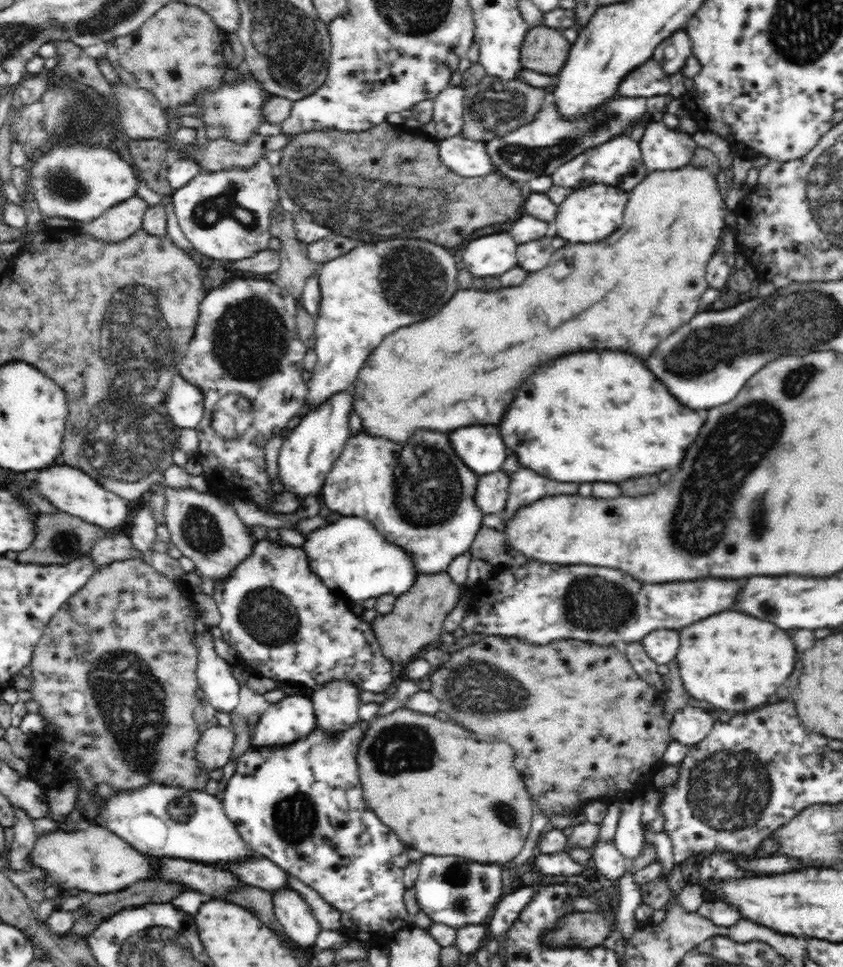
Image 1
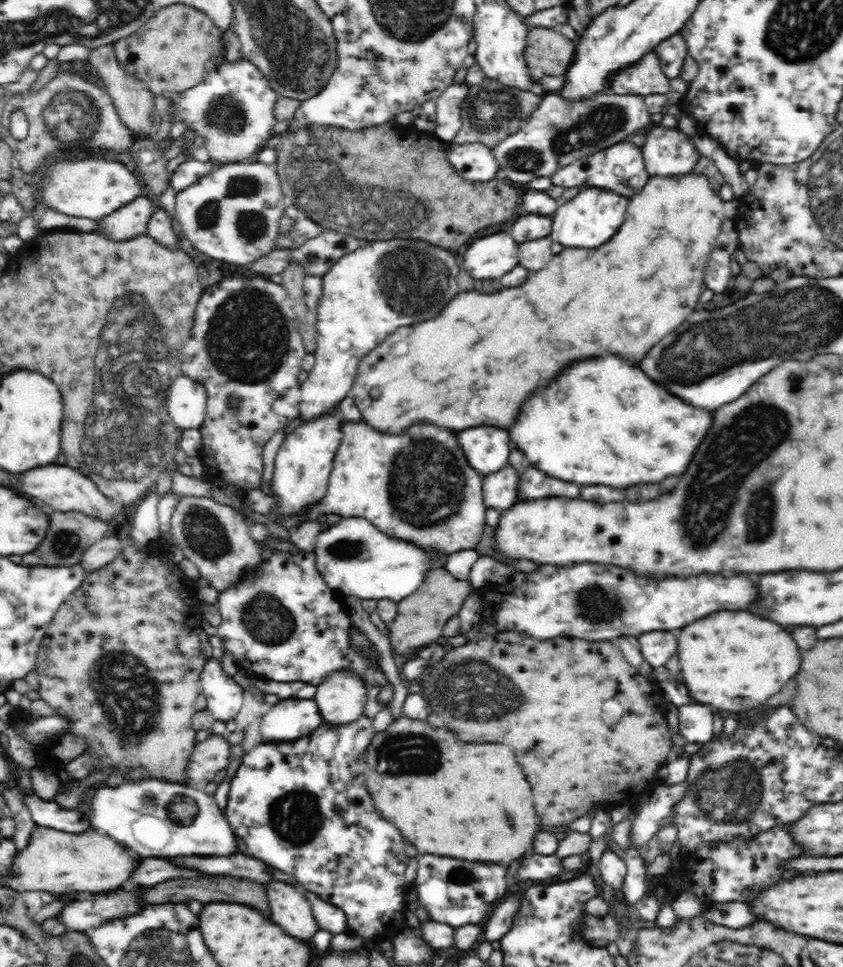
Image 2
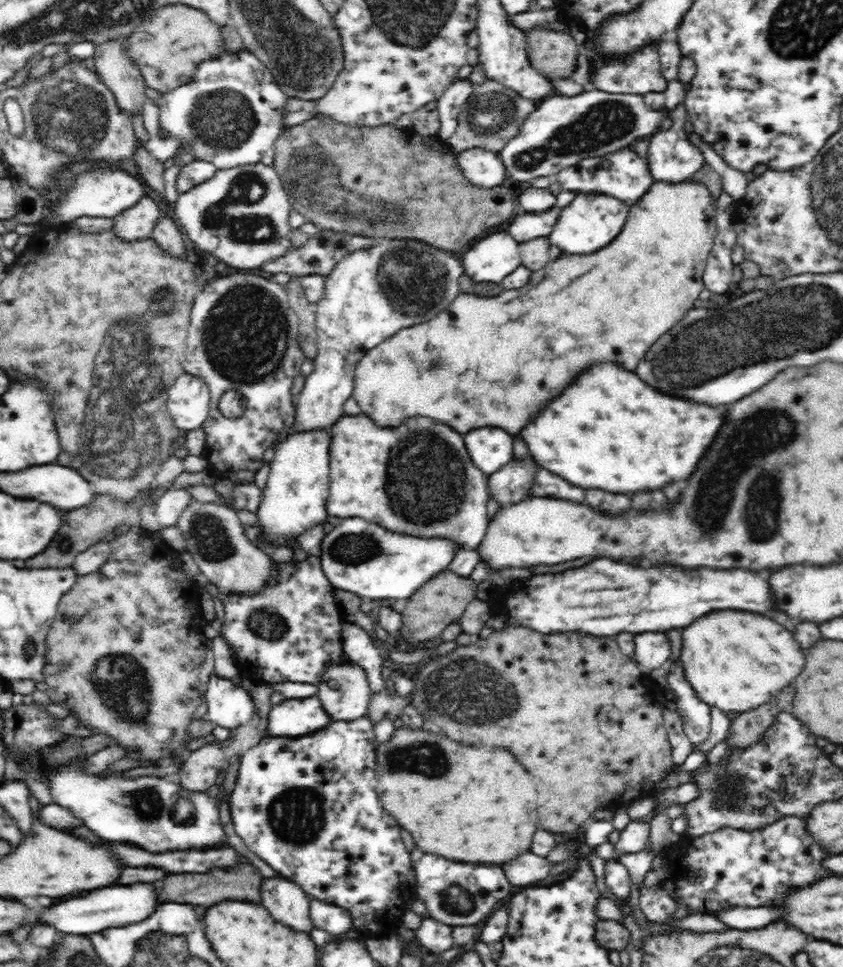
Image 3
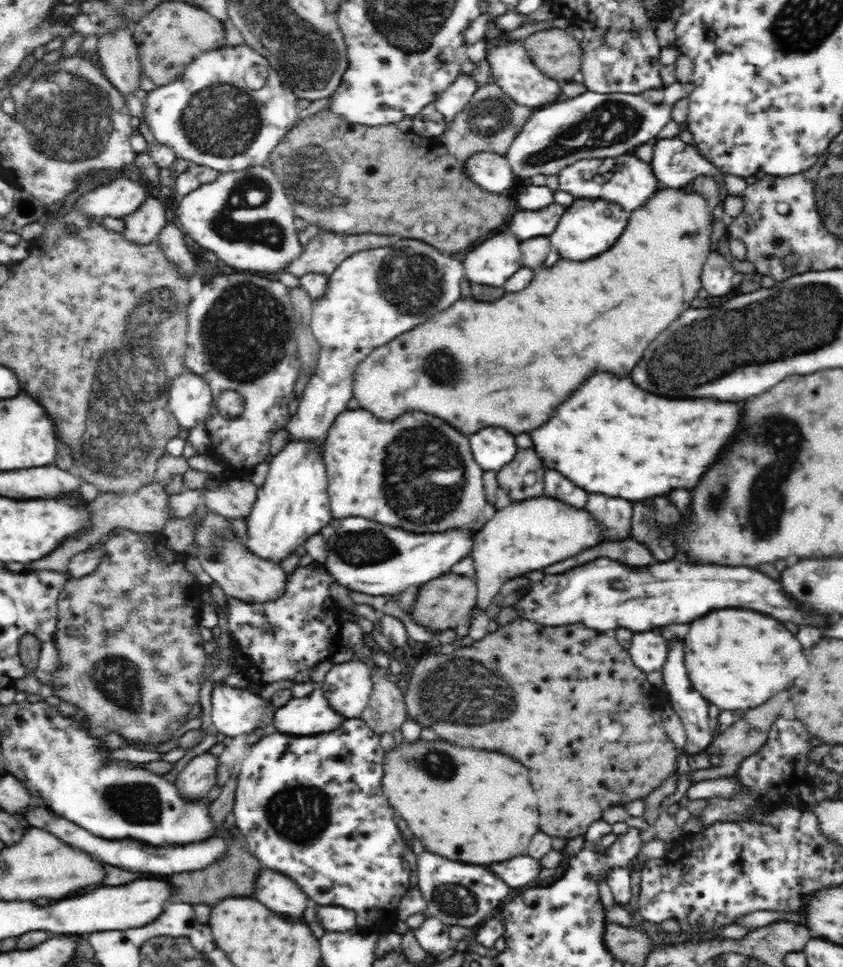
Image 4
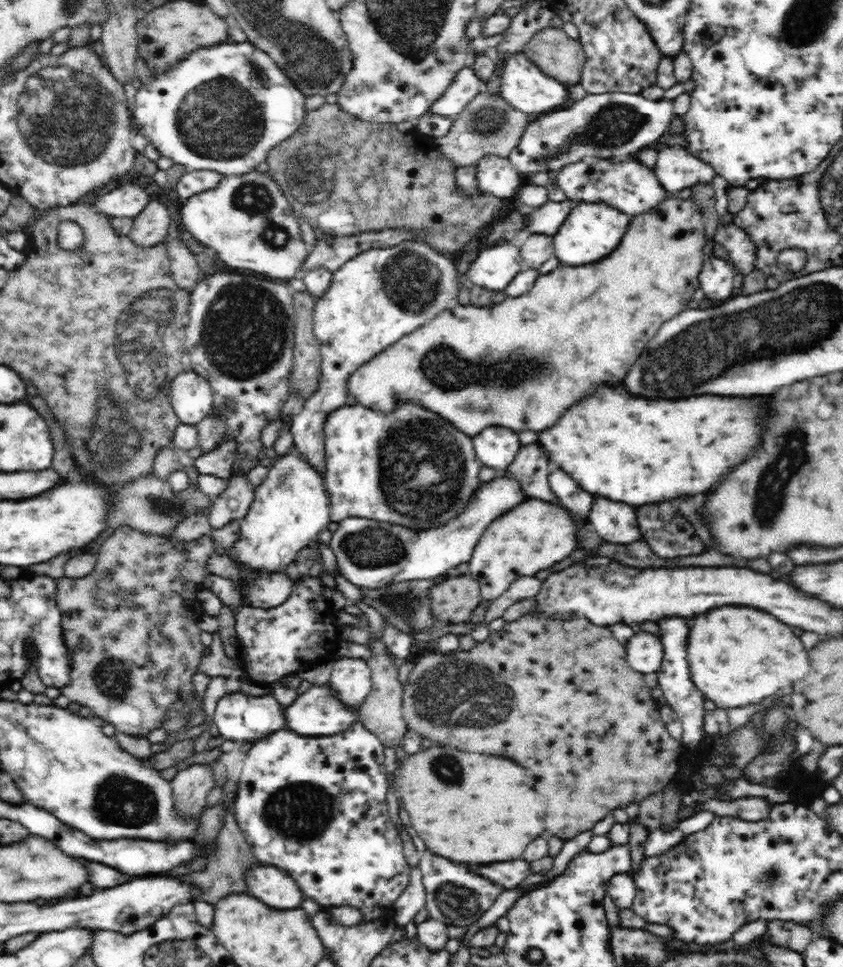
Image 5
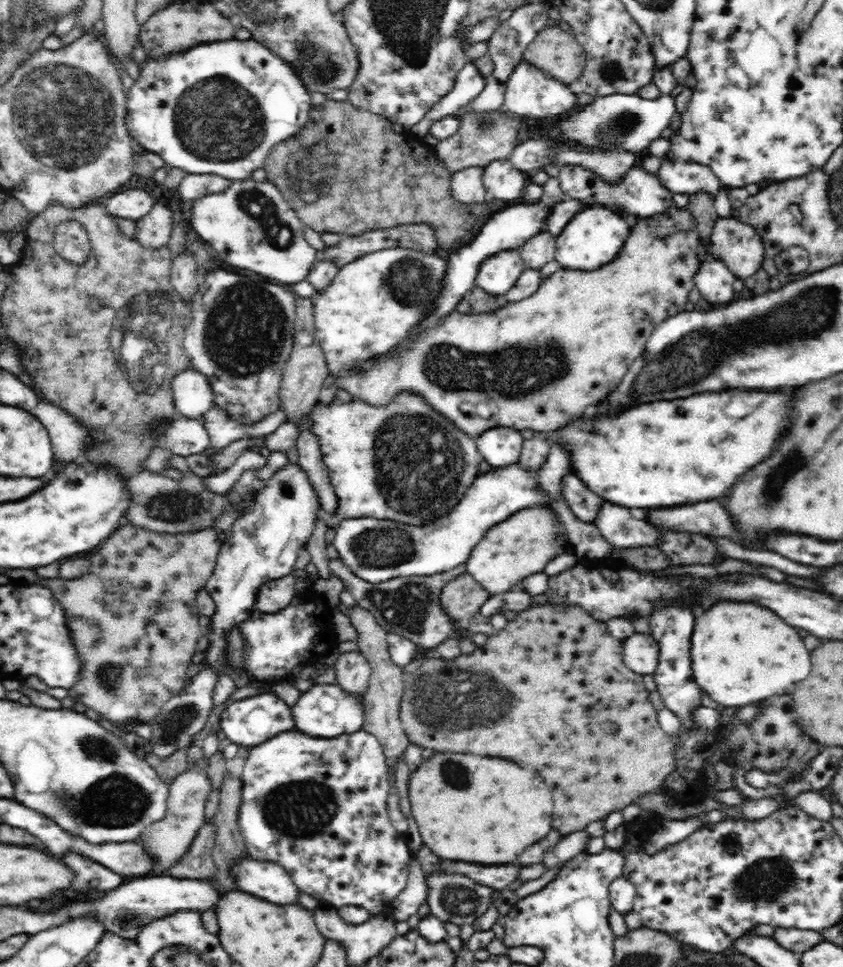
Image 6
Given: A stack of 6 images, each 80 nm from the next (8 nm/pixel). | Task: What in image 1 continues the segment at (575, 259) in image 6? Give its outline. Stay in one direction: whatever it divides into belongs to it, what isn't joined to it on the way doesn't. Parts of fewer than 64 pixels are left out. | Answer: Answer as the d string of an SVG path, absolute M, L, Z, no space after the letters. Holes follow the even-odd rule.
M597 183L591 184L588 188L580 188L572 192L558 206L558 214L554 216L551 224L552 236L564 239L566 244L600 242L622 224L626 202L628 202L628 194L616 186Z

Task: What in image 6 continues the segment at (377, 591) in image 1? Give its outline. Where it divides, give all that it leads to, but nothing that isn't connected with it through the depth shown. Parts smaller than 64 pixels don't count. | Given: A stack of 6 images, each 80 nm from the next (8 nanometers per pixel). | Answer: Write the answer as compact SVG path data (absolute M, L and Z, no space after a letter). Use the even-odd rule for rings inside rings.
M550 441L550 450L546 462L538 471L528 471L521 468L519 461L500 468L491 467L486 472L480 472L476 476L472 486L468 486L464 492L460 504L444 516L436 518L434 521L425 521L426 524L402 524L400 521L380 520L370 518L349 518L342 520L336 529L333 544L334 548L341 556L341 560L355 576L363 578L366 582L386 582L390 578L411 577L411 576L434 576L434 574L451 571L460 564L465 564L468 560L472 548L484 538L487 530L490 530L496 523L504 522L510 515L520 509L531 509L532 506L544 505L553 508L554 501L564 501L563 482L568 475L572 475L572 470L568 470L568 462L564 462L564 442Z

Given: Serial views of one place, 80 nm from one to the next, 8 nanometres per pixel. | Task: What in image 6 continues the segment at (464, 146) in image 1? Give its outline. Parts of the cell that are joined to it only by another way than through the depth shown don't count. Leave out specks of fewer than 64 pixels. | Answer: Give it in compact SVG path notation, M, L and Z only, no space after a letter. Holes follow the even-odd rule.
M496 160L484 166L483 183L490 201L492 198L504 198L508 200L506 204L520 201L526 190L525 175L506 160Z

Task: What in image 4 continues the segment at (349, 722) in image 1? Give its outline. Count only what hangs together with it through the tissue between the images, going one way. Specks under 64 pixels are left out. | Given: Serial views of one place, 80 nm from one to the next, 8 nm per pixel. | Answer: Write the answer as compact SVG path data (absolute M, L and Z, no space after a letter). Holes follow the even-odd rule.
M354 658L335 666L328 672L326 680L320 683L329 706L346 719L360 719L367 708L373 684L371 668Z

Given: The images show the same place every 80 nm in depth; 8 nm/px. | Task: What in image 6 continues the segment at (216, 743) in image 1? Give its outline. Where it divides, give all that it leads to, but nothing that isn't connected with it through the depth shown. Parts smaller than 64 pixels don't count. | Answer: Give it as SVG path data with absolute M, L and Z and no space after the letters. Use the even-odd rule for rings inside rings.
M197 768L189 769L175 778L169 786L167 810L162 821L152 822L139 838L138 843L144 845L148 859L152 861L149 876L166 874L190 850L194 837L201 830L204 820L204 806L208 794L213 789L212 780L203 776Z

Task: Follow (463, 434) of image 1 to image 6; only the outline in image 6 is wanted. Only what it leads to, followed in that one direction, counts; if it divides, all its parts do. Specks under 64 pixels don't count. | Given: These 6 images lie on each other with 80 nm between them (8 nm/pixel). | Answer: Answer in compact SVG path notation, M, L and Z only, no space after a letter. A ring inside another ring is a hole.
M492 427L475 438L480 454L491 467L500 468L517 462L524 437L519 430Z

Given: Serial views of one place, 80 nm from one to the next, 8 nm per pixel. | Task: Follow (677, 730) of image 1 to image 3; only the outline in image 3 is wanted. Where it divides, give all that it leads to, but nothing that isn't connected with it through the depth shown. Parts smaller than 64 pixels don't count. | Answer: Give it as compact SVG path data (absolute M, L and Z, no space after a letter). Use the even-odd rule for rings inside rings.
M679 658L675 660L669 660L666 664L668 671L668 686L670 692L673 693L673 704L681 719L683 720L683 729L688 737L688 741L692 747L692 750L698 750L700 744L704 744L709 738L710 726L711 726L711 706L704 704L697 696L696 691L692 688L692 685L685 678L684 670L681 667Z

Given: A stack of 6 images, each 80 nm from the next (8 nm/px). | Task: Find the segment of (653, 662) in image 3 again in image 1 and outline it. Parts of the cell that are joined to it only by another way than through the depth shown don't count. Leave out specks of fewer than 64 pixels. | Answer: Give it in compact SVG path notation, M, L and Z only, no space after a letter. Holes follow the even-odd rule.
M659 629L642 638L644 651L656 665L666 665L676 658L678 652L678 632Z

